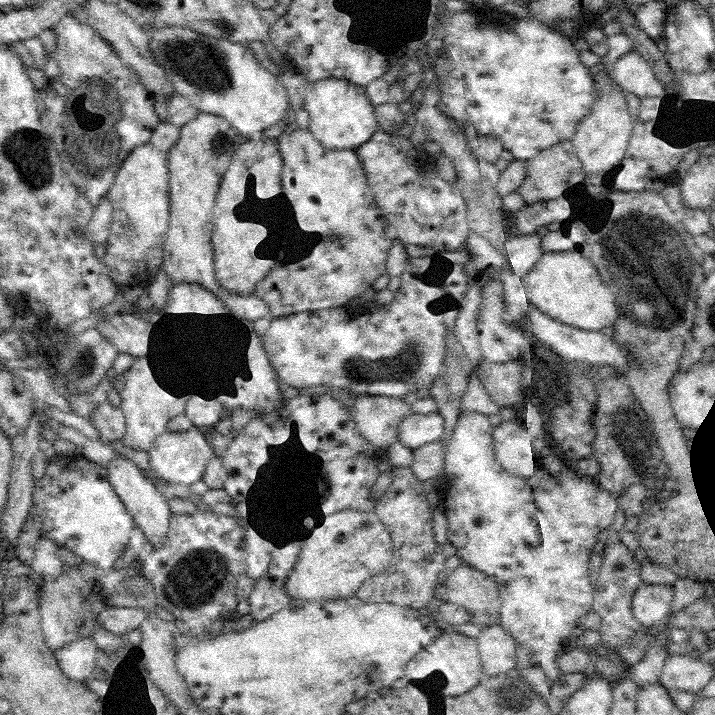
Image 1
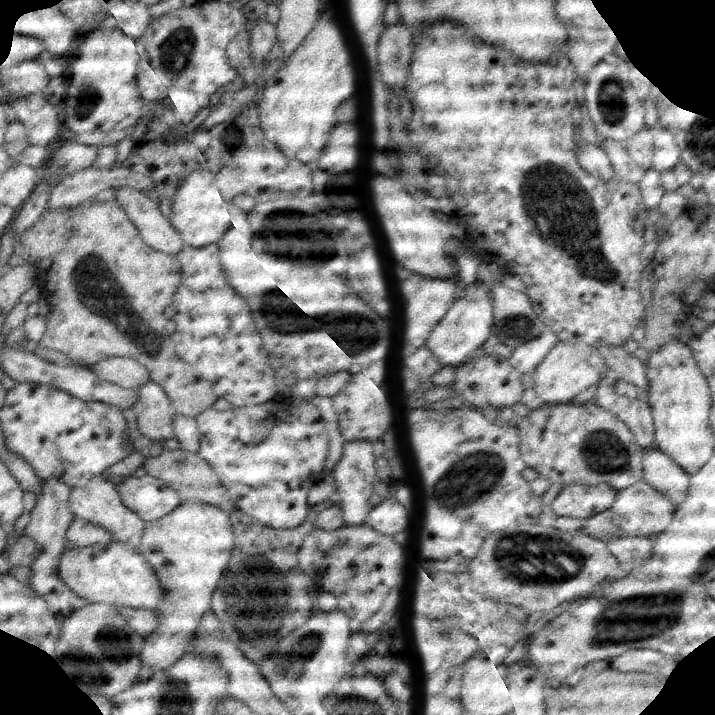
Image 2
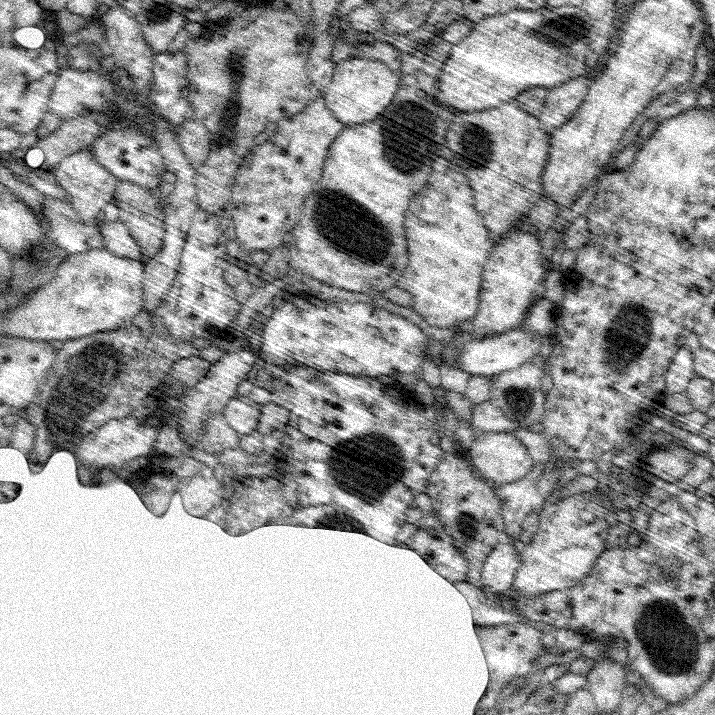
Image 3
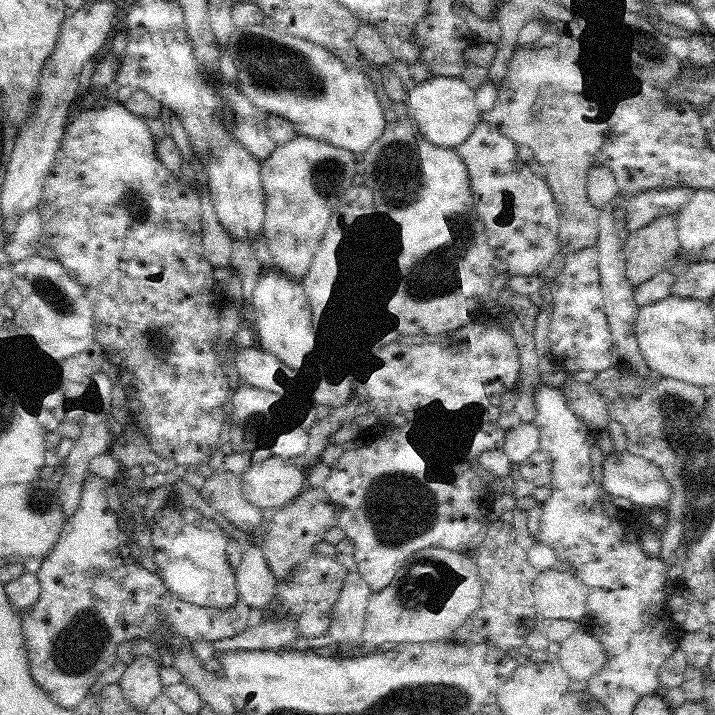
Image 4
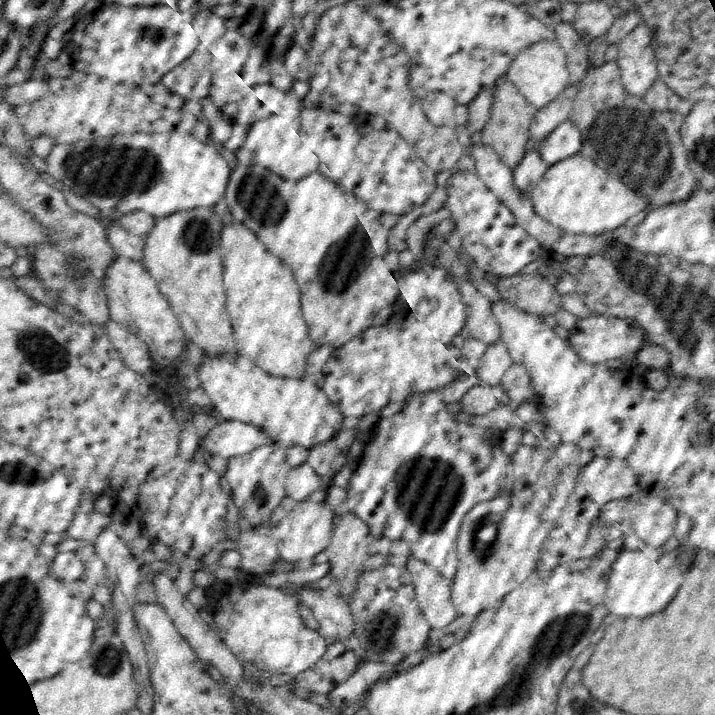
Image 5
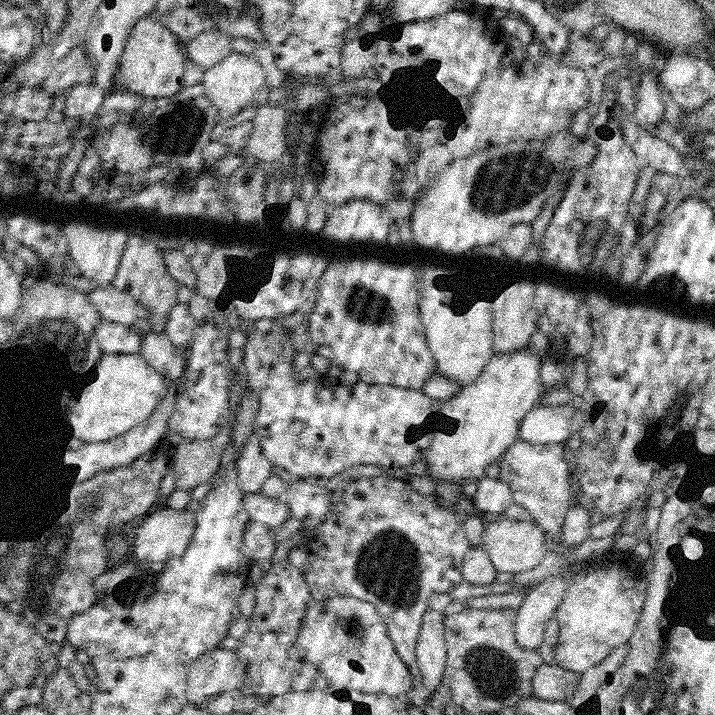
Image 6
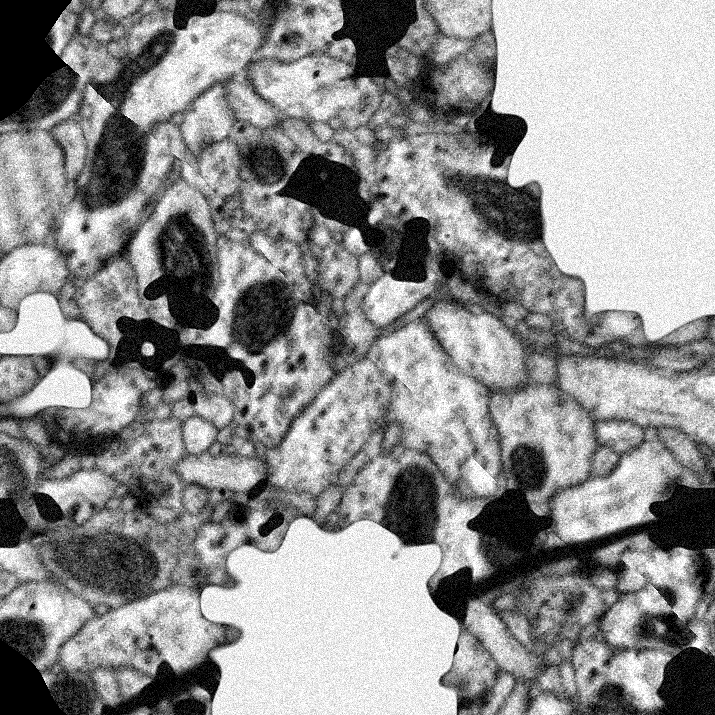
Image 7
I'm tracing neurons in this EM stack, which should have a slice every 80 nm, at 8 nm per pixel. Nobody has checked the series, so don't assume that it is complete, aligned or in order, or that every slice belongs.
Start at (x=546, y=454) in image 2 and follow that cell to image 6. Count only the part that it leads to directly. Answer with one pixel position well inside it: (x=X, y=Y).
(x=476, y=569)

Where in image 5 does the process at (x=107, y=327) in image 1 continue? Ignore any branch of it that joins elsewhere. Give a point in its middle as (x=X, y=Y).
(x=232, y=439)

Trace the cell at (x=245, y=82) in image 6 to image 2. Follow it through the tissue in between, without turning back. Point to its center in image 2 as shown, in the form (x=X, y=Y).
(x=14, y=187)

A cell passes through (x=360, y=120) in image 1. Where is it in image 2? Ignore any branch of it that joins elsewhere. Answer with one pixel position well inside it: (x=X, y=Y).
(x=203, y=210)

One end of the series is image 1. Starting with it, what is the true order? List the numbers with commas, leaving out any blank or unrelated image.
1, 6, 5, 4, 3, 7, 2

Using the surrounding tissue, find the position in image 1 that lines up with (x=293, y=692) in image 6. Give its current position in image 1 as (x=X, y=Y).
(x=393, y=606)

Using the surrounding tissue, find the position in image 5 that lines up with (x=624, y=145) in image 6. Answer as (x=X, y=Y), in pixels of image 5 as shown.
(x=6, y=191)

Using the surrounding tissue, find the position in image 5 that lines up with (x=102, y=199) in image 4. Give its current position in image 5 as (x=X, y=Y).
(x=16, y=368)

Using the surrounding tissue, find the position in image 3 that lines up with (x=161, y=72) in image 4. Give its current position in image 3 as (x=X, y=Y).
(x=654, y=63)

